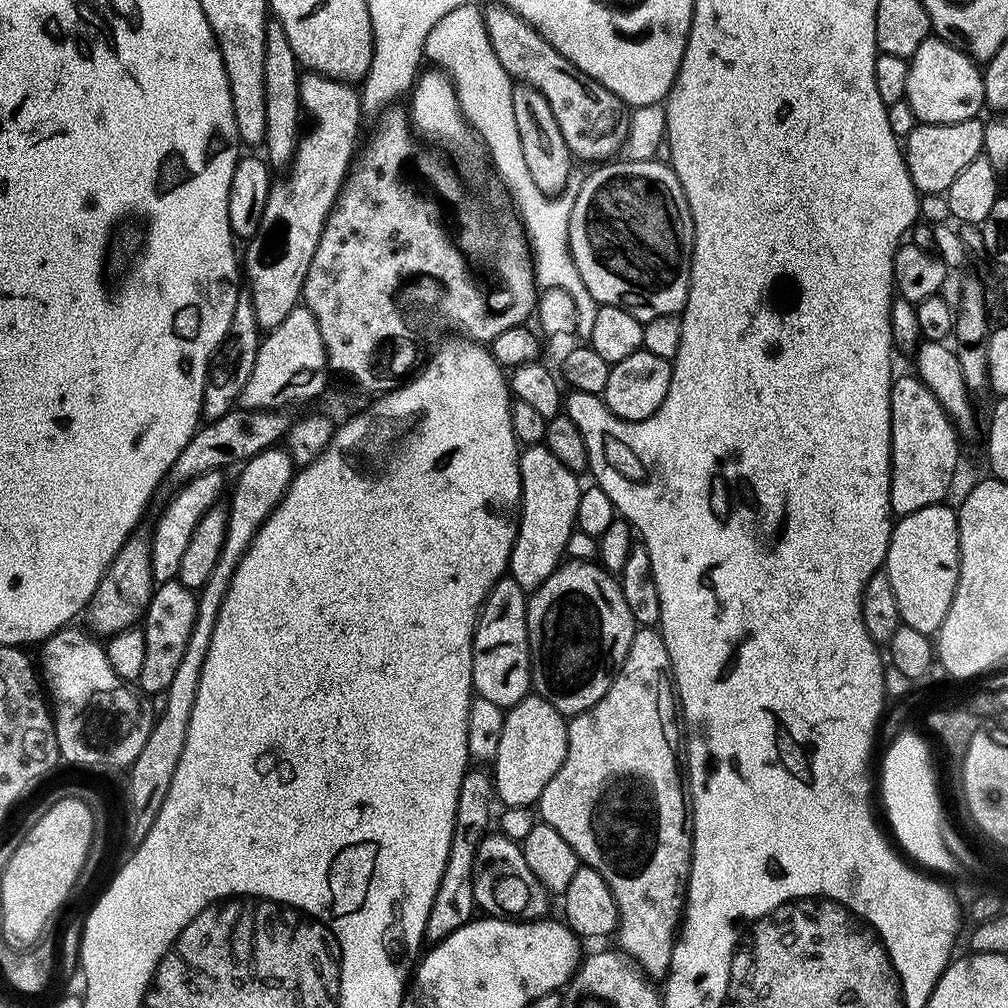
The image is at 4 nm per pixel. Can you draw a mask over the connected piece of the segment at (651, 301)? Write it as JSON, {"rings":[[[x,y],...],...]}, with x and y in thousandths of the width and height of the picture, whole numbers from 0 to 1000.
{"rings":[[[622,157],[608,158],[606,161],[596,162],[582,176],[575,180],[575,188],[569,196],[569,208],[565,212],[565,228],[563,229],[563,243],[569,256],[569,264],[573,264],[573,272],[577,280],[581,280],[581,288],[591,297],[595,304],[613,304],[621,308],[621,312],[629,312],[636,321],[645,319],[654,313],[669,313],[678,311],[679,301],[685,288],[685,268],[687,267],[687,237],[688,237],[688,224],[683,201],[679,195],[679,186],[673,181],[671,171],[666,162],[658,158],[624,159]]]}

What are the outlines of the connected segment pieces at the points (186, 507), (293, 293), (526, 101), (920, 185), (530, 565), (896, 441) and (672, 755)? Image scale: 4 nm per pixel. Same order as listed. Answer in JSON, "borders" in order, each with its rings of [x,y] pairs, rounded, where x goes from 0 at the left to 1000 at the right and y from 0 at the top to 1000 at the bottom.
{"borders":[[[[218,466],[201,468],[188,474],[184,480],[178,481],[171,492],[171,497],[163,504],[163,509],[155,516],[155,524],[150,525],[151,530],[151,574],[155,577],[175,574],[177,562],[181,558],[181,549],[185,542],[188,542],[188,530],[192,530],[192,522],[204,510],[204,506],[215,503],[218,491],[223,491],[223,469]]],[[[303,70],[297,76],[298,106],[310,118],[310,128],[297,136],[294,153],[289,159],[283,179],[275,178],[264,196],[264,208],[260,208],[260,220],[256,228],[245,239],[240,250],[240,274],[244,279],[244,290],[252,304],[254,318],[259,326],[269,327],[276,324],[280,315],[288,312],[288,308],[296,305],[300,298],[304,272],[308,268],[308,260],[312,260],[312,248],[319,236],[321,221],[333,198],[337,195],[343,176],[346,174],[345,162],[353,147],[353,137],[357,133],[357,91],[348,82],[320,75],[318,71]]],[[[509,82],[508,104],[510,105],[510,122],[514,125],[514,138],[518,140],[518,157],[522,157],[522,166],[530,185],[541,192],[555,192],[563,185],[563,176],[568,174],[569,156],[563,147],[554,120],[546,109],[546,102],[530,85],[522,82]]],[[[972,117],[958,121],[946,121],[945,123],[910,122],[895,143],[897,161],[901,166],[901,173],[907,181],[910,191],[939,191],[946,177],[950,177],[950,173],[954,173],[954,169],[958,169],[958,165],[962,165],[962,161],[966,161],[966,157],[975,152],[976,125],[977,120]]],[[[526,440],[516,450],[516,511],[512,525],[512,537],[508,543],[508,549],[504,555],[504,567],[514,581],[520,583],[521,588],[527,589],[532,583],[542,577],[546,569],[555,563],[561,555],[565,538],[565,530],[571,524],[571,511],[573,510],[573,494],[577,487],[577,480],[574,480],[572,469],[567,468],[546,446],[539,440]]],[[[890,372],[886,376],[883,407],[885,408],[883,502],[890,513],[902,512],[903,509],[915,506],[919,502],[934,499],[938,495],[937,491],[943,486],[944,475],[950,471],[950,465],[944,460],[944,440],[950,436],[950,430],[929,392],[913,378],[912,372]]],[[[632,622],[625,645],[619,654],[619,660],[609,673],[605,685],[601,685],[601,688],[583,706],[578,706],[563,714],[562,752],[558,756],[554,768],[550,768],[550,772],[546,772],[546,780],[542,780],[542,784],[538,784],[534,795],[534,810],[539,816],[550,819],[550,823],[554,823],[554,827],[558,827],[558,831],[562,831],[562,835],[565,835],[565,843],[569,843],[569,847],[578,860],[593,863],[593,867],[597,867],[597,871],[605,879],[605,887],[609,887],[609,895],[615,905],[615,915],[611,918],[609,926],[609,933],[615,936],[612,937],[614,943],[618,944],[620,948],[624,948],[638,962],[644,972],[658,973],[663,966],[663,959],[667,953],[667,940],[671,937],[673,922],[679,907],[683,868],[687,865],[687,827],[685,824],[685,794],[681,789],[680,775],[677,773],[677,722],[673,717],[673,691],[669,686],[665,649],[661,645],[659,630],[655,628],[654,622]]]]}

